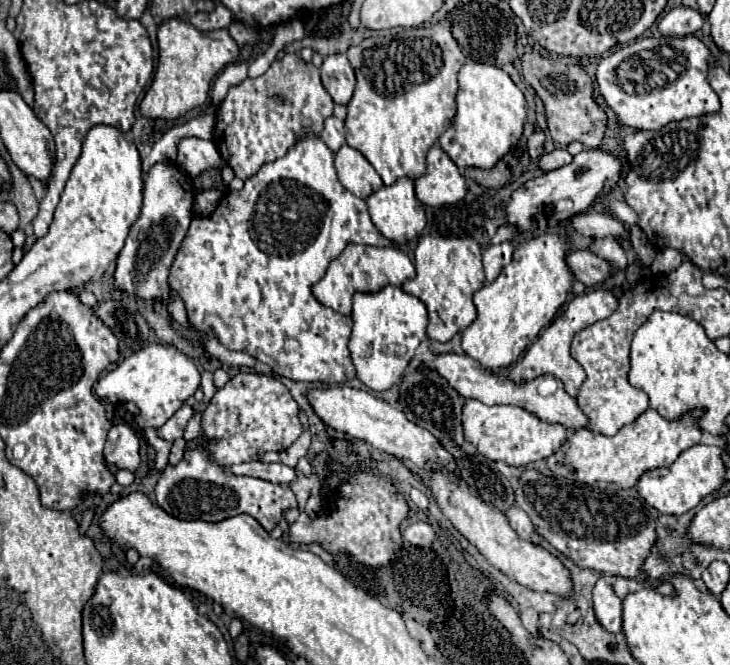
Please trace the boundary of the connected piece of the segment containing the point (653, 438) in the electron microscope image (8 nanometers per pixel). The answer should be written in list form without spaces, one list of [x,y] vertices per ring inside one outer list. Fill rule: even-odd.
[[[647,409],[637,421],[621,427],[615,437],[581,429],[573,433],[559,451],[547,457],[545,465],[555,477],[569,477],[577,483],[593,485],[603,491],[629,489],[645,471],[669,467],[681,451],[699,443],[701,429],[695,427],[699,415],[701,411],[691,411],[691,415],[679,421],[667,421],[655,409]]]

